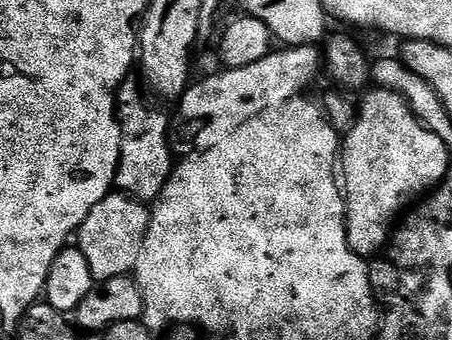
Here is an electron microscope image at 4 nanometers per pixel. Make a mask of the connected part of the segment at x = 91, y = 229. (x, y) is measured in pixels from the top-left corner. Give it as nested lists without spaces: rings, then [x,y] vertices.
[[[110,191],[87,215],[79,230],[80,248],[84,249],[93,262],[93,275],[97,279],[116,277],[122,271],[134,268],[142,252],[145,237],[149,234],[151,209],[144,200],[124,191]]]

